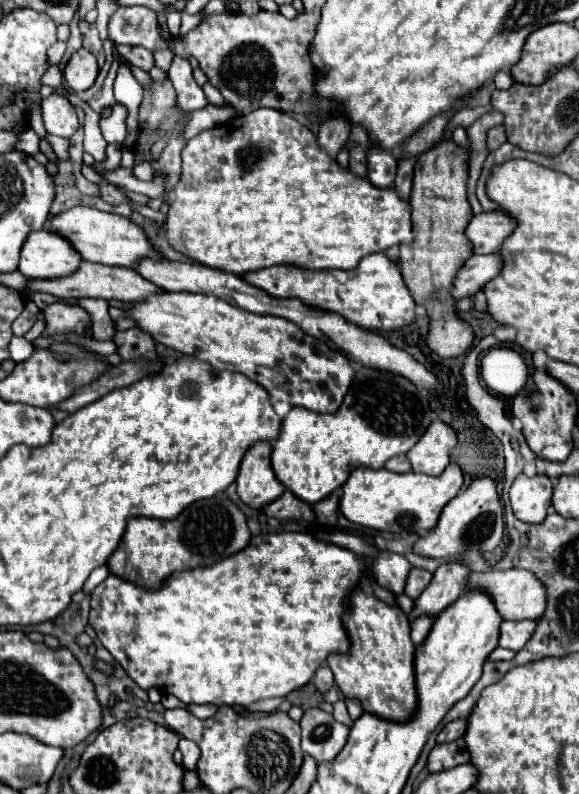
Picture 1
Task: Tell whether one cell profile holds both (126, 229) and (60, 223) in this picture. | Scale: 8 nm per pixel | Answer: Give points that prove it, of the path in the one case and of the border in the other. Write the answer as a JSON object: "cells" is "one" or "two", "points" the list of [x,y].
{"cells":"one","points":[[86,231]]}

